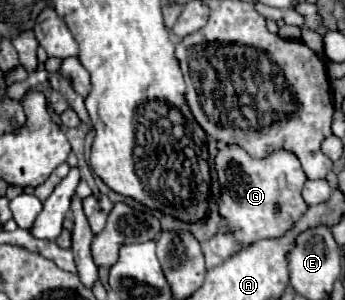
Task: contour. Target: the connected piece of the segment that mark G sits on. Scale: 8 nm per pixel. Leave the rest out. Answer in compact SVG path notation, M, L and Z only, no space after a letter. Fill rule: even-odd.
M239 146L219 148L215 158L215 172L223 192L219 212L229 224L239 226L239 232L223 232L209 240L209 248L223 260L253 244L255 240L283 236L307 210L307 204L301 198L301 186L307 176L301 170L299 160L287 150L277 150L275 154L257 160Z

